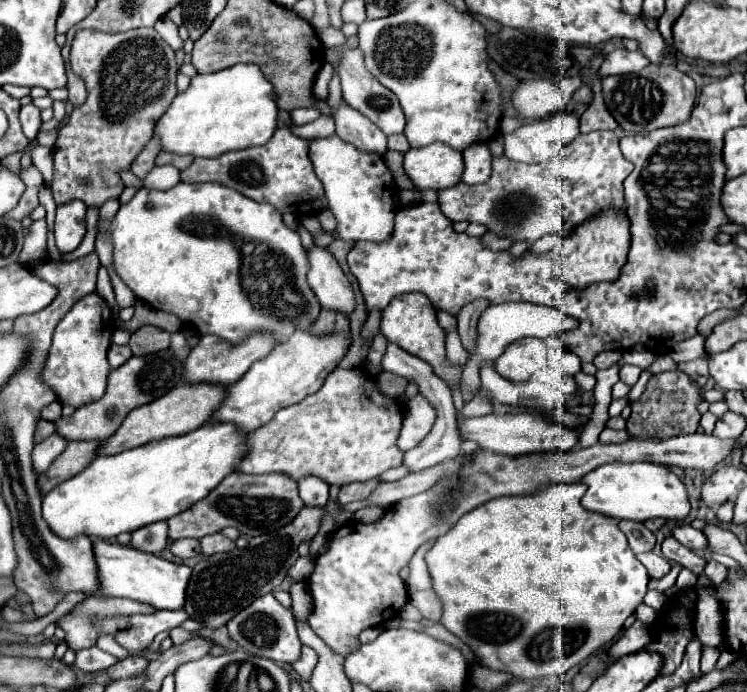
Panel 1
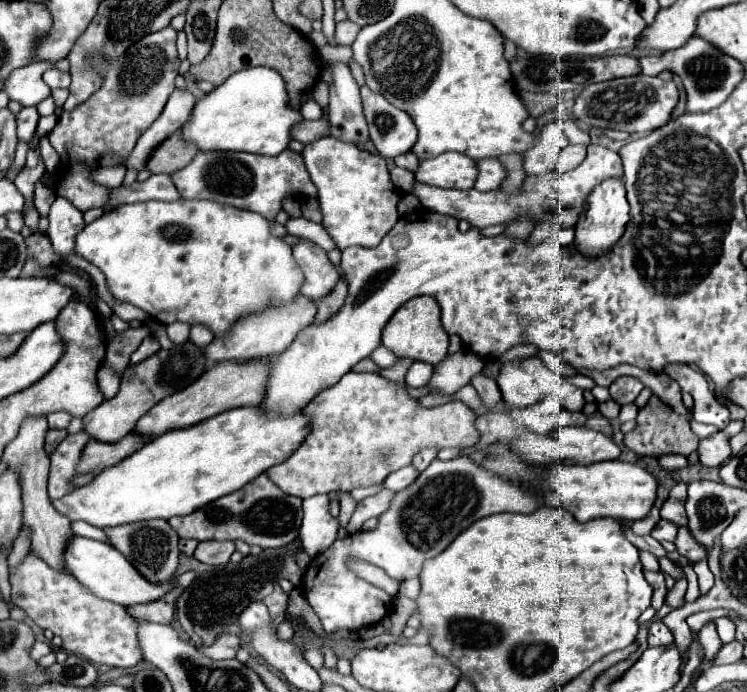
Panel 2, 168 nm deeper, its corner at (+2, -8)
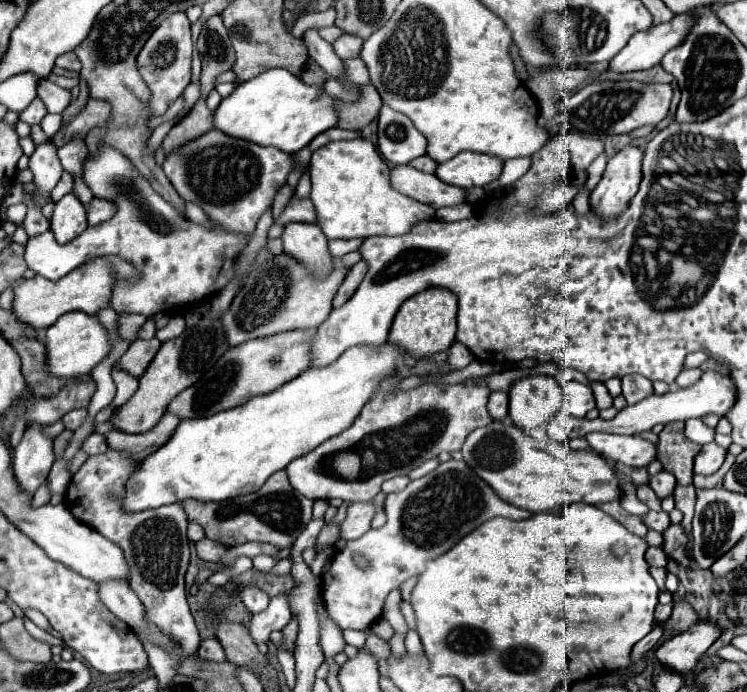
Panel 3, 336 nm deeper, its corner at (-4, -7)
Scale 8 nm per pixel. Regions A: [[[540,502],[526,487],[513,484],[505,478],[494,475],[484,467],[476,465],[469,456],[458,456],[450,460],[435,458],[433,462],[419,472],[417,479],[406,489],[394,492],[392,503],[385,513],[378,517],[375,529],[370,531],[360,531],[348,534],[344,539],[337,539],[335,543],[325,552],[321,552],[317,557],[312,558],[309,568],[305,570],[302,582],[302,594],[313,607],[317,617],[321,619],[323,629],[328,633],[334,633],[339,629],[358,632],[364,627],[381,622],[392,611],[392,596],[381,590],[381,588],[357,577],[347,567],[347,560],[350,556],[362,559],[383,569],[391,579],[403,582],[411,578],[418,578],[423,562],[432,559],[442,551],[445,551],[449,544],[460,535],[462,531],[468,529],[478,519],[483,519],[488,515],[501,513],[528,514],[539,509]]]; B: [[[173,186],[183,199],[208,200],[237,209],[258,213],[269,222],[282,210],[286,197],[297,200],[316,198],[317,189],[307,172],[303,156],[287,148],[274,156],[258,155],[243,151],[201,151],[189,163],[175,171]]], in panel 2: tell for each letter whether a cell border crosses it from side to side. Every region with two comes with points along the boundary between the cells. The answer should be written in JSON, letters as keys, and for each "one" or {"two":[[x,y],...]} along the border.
{"A":"one","B":"one"}

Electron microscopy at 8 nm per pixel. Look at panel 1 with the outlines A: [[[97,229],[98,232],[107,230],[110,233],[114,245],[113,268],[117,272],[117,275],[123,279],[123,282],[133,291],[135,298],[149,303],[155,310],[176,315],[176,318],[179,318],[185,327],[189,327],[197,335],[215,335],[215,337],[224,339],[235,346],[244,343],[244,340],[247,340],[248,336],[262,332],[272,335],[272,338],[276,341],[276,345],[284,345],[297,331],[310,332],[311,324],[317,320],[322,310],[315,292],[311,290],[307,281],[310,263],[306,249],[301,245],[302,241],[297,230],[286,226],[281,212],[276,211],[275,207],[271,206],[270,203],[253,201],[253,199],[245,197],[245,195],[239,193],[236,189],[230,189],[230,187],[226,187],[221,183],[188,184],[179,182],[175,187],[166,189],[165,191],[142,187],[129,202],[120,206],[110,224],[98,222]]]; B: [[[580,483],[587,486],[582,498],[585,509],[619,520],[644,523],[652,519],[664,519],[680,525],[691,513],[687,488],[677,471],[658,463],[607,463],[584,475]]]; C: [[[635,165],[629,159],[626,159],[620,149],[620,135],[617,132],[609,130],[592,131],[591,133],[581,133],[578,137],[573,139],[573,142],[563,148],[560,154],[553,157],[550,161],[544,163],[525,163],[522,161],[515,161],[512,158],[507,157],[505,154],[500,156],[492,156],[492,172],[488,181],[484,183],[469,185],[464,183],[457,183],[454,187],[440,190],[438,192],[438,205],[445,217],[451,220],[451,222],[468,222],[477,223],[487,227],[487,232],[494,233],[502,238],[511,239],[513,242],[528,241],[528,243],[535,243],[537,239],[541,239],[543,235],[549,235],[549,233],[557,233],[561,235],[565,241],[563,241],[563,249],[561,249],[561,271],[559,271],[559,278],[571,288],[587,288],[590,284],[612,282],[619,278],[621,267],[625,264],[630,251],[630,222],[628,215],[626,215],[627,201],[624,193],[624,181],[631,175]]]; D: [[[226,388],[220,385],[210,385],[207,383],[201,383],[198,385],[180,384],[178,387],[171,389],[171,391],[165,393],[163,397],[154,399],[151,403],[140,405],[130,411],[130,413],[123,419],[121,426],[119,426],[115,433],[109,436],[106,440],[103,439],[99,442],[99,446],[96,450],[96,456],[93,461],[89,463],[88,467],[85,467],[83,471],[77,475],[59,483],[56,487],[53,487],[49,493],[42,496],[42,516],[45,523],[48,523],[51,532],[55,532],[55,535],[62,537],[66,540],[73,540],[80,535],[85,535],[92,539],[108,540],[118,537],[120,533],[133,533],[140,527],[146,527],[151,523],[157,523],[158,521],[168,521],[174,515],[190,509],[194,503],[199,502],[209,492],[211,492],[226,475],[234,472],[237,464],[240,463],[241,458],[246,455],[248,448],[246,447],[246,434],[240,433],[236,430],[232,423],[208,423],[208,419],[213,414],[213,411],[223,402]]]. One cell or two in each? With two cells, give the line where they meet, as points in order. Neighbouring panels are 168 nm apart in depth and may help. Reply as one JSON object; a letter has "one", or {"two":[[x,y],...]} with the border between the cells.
{"A":"one","B":"one","C":{"two":[[625,212],[609,208],[603,210],[577,226],[566,239]]},"D":{"two":[[207,423],[205,422],[184,434],[166,436],[115,454],[99,454],[96,456]]}}

